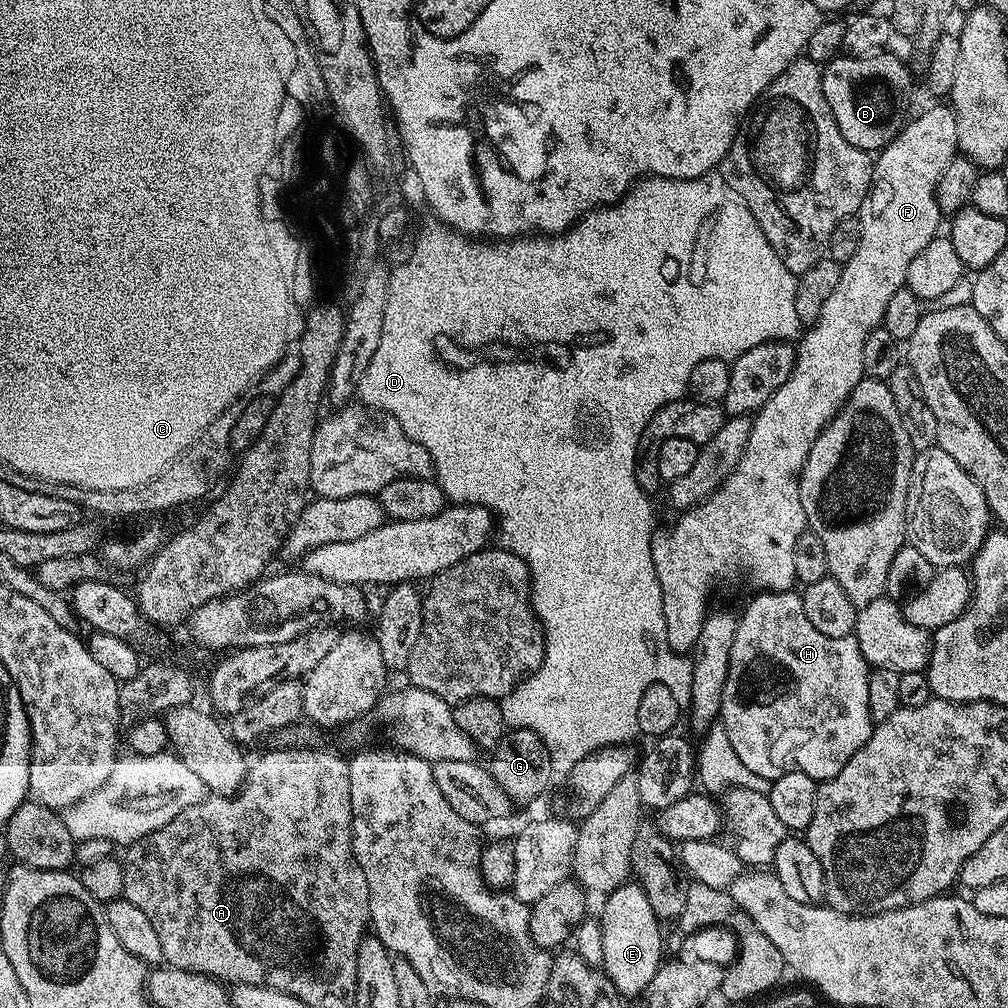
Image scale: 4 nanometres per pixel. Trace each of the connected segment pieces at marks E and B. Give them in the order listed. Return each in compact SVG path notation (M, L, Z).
M636 882L618 886L607 893L605 900L608 901L604 904L604 913L598 916L604 959L602 971L608 977L609 985L621 997L635 998L642 990L646 990L646 986L650 986L654 974L665 959L664 940L660 937L662 924L650 908L648 897Z
M881 50L870 56L835 56L823 65L822 90L842 138L869 154L879 153L899 134L906 123L904 107L912 96L912 76L908 68L892 53Z

